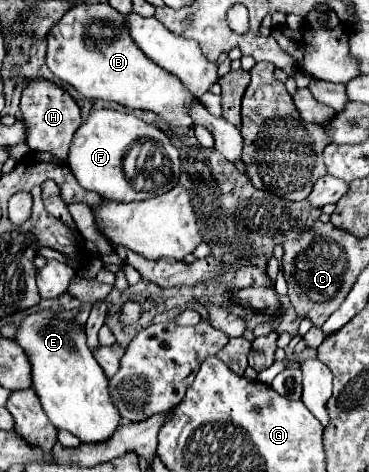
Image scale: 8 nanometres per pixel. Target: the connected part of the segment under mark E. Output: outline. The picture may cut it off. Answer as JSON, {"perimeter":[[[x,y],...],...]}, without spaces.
{"perimeter":[[[52,309],[26,315],[16,327],[16,341],[32,365],[32,389],[56,429],[66,429],[82,443],[106,441],[118,427],[118,409],[110,403],[108,377],[86,345],[86,329],[76,321],[58,319]]]}

